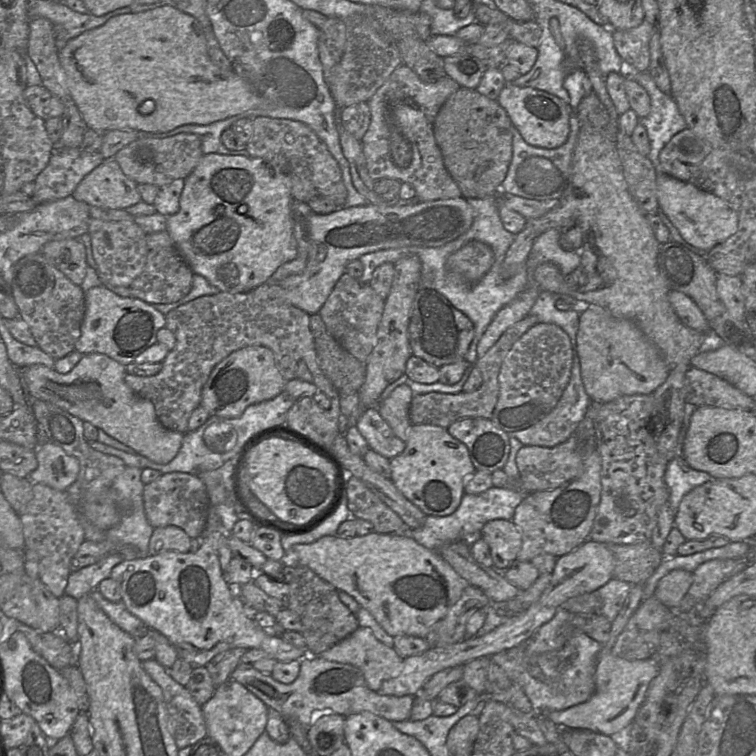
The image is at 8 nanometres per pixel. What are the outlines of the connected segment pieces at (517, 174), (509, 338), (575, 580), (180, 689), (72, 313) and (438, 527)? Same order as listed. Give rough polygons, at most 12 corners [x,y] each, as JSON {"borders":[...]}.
{"borders":[[[580,122],[553,149],[529,145],[512,125],[512,158],[500,194],[559,199]],[[528,314],[474,364],[482,383],[472,392],[413,395],[412,424],[443,428],[490,418],[498,376],[512,345],[533,325]],[[611,544],[557,559],[526,610],[489,633],[405,658],[378,693],[415,696],[436,673],[526,641],[568,599],[613,578]],[[155,659],[142,667],[162,690],[177,748],[207,736],[201,705]],[[39,252],[16,263],[19,317],[55,360],[73,352],[85,292]],[[492,486],[464,493],[445,516],[409,530],[420,545],[479,537],[490,520],[512,520],[527,493]]]}

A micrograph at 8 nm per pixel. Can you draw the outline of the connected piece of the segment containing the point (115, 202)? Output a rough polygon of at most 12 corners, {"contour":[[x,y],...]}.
{"contour":[[115,159],[96,167],[72,195],[102,209],[142,201]]}

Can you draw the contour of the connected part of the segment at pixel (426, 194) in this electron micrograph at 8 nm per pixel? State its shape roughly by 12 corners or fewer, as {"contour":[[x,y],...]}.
{"contour":[[399,65],[368,101],[372,180],[462,196],[434,120],[460,85]]}

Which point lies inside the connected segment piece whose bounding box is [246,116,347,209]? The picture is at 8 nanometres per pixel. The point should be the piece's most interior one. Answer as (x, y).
(291, 148)

